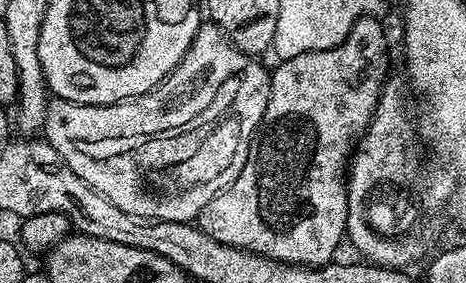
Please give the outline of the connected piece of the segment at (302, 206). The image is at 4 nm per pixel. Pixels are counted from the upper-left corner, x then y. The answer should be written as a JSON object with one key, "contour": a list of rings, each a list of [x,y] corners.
{"contour":[[[376,16],[371,17],[361,17],[356,23],[355,27],[351,27],[351,31],[347,35],[347,39],[343,39],[343,43],[339,43],[335,47],[331,47],[327,51],[311,51],[310,53],[304,53],[303,55],[295,55],[295,59],[287,59],[286,61],[280,62],[276,67],[272,70],[270,79],[269,79],[269,98],[267,99],[267,111],[263,115],[263,119],[261,120],[261,128],[259,130],[259,139],[254,140],[249,147],[249,158],[247,159],[247,163],[243,167],[243,171],[241,174],[237,176],[235,179],[235,183],[231,183],[223,190],[219,195],[215,195],[215,199],[211,199],[207,203],[207,207],[203,207],[203,211],[197,216],[196,224],[201,228],[203,232],[207,235],[211,235],[211,239],[219,239],[219,243],[225,243],[227,245],[234,245],[237,249],[246,249],[248,253],[258,253],[260,257],[269,257],[273,261],[280,261],[287,265],[307,265],[310,267],[316,267],[318,265],[328,265],[330,262],[334,260],[333,252],[336,251],[337,248],[340,247],[341,241],[343,245],[343,238],[346,236],[345,224],[347,223],[347,219],[349,218],[349,190],[347,188],[347,166],[352,158],[354,148],[361,136],[362,133],[365,132],[365,129],[371,123],[371,119],[373,118],[373,113],[377,109],[377,104],[379,103],[379,99],[381,98],[382,92],[385,87],[385,82],[387,78],[390,76],[389,73],[389,37],[385,34],[385,29],[380,25],[378,18]]]}

